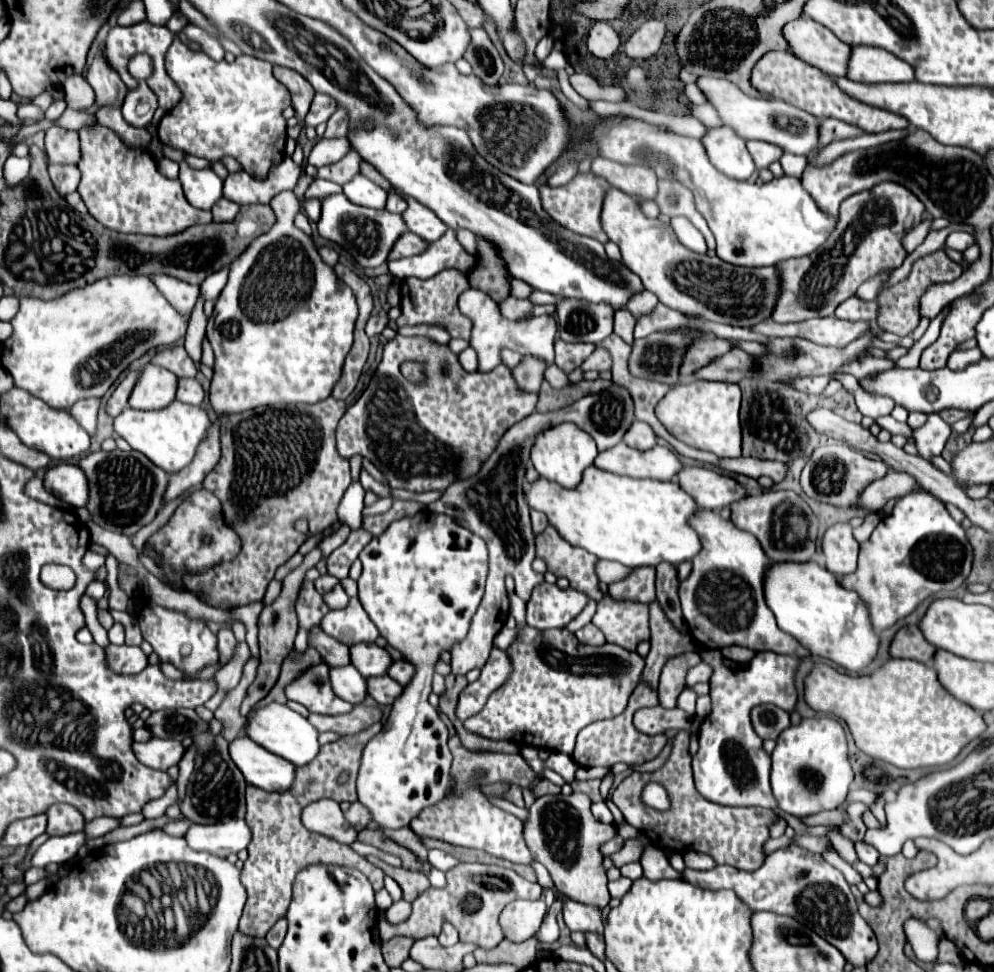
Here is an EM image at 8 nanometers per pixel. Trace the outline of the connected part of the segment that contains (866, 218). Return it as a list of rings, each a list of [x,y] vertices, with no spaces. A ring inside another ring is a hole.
[[[895,182],[877,184],[871,192],[863,190],[843,200],[839,222],[821,248],[809,256],[779,262],[783,286],[771,318],[777,322],[801,322],[833,316],[835,308],[851,298],[865,280],[903,264],[907,258],[903,238],[911,228],[921,224],[923,214],[925,208],[917,196]]]

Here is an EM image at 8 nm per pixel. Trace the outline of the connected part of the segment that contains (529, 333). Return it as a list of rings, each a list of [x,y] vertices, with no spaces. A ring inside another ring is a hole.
[[[469,288],[459,296],[459,310],[463,310],[463,316],[467,316],[473,322],[471,330],[471,340],[469,346],[477,352],[479,356],[479,372],[491,372],[495,366],[499,366],[501,360],[501,350],[509,348],[513,352],[519,352],[523,356],[535,356],[543,360],[545,364],[553,364],[555,352],[553,352],[553,342],[555,342],[555,332],[557,332],[557,322],[553,316],[535,316],[529,320],[507,320],[499,308],[491,300],[483,300],[483,296],[477,296],[479,290]],[[477,298],[481,298],[481,306],[477,310]]]

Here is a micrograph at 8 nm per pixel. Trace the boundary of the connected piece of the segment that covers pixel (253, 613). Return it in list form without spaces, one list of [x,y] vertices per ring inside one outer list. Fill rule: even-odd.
[[[255,602],[255,604],[247,604],[243,608],[239,608],[235,612],[235,618],[241,620],[247,628],[247,644],[249,644],[249,650],[251,650],[251,658],[257,658],[259,656],[259,648],[257,648],[257,620],[259,620],[259,614],[263,610],[263,602]]]

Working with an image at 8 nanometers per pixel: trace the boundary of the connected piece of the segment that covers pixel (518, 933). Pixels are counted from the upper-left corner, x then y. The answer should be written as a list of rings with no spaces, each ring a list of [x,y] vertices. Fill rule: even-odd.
[[[541,898],[539,900],[513,900],[513,902],[509,902],[499,918],[505,940],[525,942],[527,938],[531,938],[539,930],[543,916],[545,916],[545,910],[547,910],[547,906]]]

